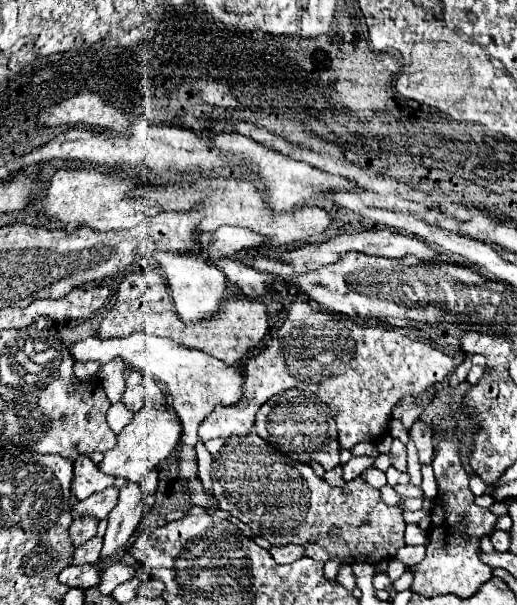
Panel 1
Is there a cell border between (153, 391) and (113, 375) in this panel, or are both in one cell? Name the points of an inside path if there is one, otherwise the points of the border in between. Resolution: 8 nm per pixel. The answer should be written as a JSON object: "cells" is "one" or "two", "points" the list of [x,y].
{"cells":"two","points":[[122,401],[122,395],[124,394],[126,388],[126,384],[124,383],[124,373],[128,367]]}

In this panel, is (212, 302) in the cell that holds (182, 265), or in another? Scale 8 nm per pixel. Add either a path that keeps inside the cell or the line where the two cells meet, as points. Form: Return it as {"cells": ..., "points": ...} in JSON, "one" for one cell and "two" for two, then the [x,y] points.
{"cells":"one","points":[[197,284]]}

